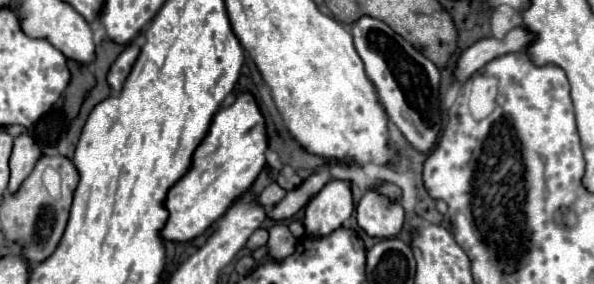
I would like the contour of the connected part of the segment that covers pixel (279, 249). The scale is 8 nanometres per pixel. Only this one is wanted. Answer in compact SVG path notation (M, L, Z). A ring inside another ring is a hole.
M275 223L269 229L269 241L267 241L267 255L269 255L269 259L277 261L277 263L287 259L295 251L295 243L297 243L297 239L291 235L287 225Z

